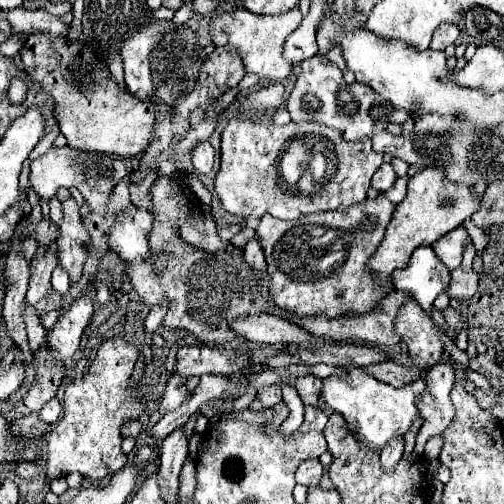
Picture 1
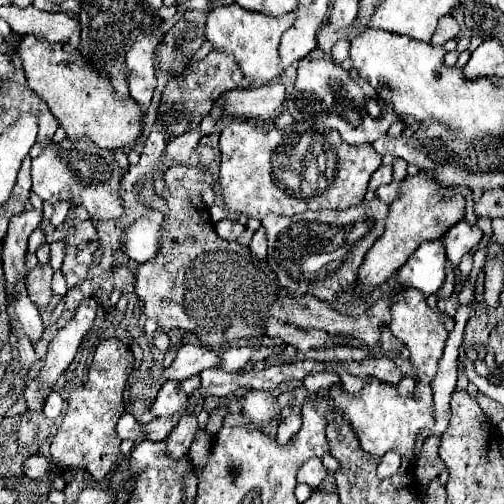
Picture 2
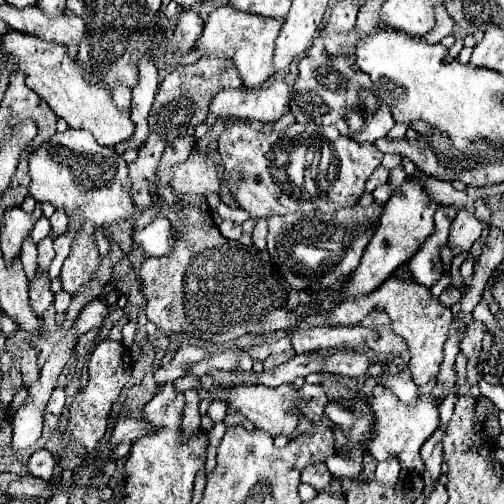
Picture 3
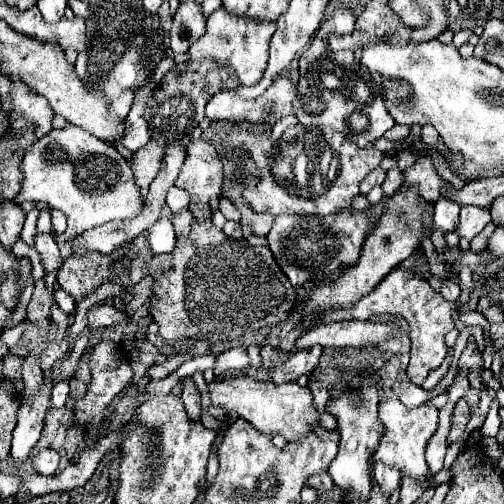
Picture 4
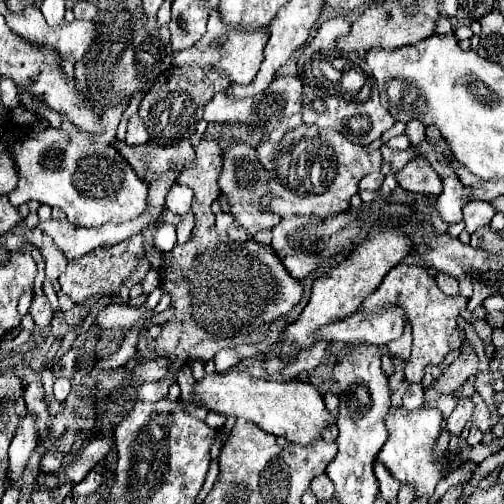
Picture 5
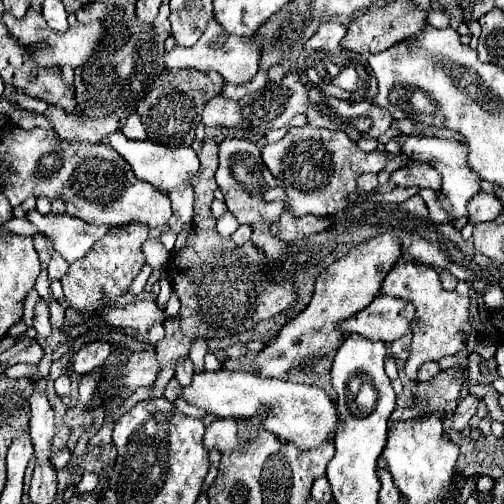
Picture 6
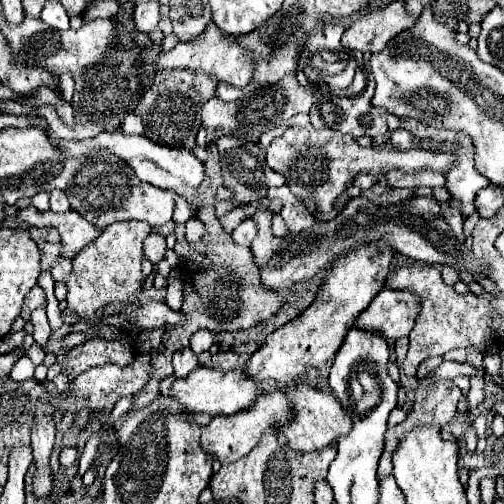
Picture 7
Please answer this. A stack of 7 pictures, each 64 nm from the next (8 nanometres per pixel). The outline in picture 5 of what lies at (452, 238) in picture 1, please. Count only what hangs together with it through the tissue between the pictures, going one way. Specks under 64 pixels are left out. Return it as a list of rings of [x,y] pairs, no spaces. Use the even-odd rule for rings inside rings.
[[[468,202],[464,208],[462,208],[462,214],[464,214],[464,224],[466,224],[466,232],[468,234],[474,234],[478,228],[482,226],[488,226],[492,216],[496,214],[494,206],[488,204],[488,202]]]

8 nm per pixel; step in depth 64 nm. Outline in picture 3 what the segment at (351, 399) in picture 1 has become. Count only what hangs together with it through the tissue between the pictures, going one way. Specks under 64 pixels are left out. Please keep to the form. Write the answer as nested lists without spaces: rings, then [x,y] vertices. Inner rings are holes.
[[[426,384],[420,388],[420,398],[416,404],[402,404],[392,390],[386,390],[384,386],[374,386],[368,404],[374,416],[372,422],[372,436],[366,442],[366,450],[376,460],[386,460],[388,456],[396,456],[400,464],[404,464],[410,472],[420,472],[424,462],[420,458],[420,446],[426,442],[426,438],[438,428],[438,404],[430,396],[432,384]]]

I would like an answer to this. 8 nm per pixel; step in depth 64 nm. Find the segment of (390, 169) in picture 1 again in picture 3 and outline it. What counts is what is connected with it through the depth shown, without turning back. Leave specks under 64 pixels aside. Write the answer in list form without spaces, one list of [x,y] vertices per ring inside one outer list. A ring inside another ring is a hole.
[[[378,166],[374,172],[372,172],[372,176],[368,178],[368,182],[366,182],[366,192],[372,192],[378,184],[384,184],[388,180],[388,170],[384,168],[384,166]]]

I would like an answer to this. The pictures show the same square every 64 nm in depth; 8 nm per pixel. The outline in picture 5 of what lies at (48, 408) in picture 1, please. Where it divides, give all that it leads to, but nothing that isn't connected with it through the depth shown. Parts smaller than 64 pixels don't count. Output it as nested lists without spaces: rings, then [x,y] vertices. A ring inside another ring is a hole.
[[[58,378],[58,380],[54,382],[54,398],[56,398],[58,402],[64,402],[68,394],[70,394],[70,380],[68,380],[68,378]]]

